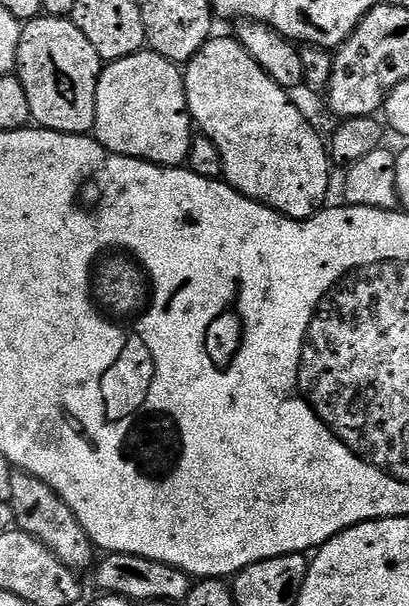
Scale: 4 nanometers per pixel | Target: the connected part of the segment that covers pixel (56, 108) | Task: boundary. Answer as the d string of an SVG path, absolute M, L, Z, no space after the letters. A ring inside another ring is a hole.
M39 17L22 28L16 74L28 93L31 120L39 128L65 135L93 132L96 117L96 85L104 61L92 49L92 41L76 29L70 17Z

